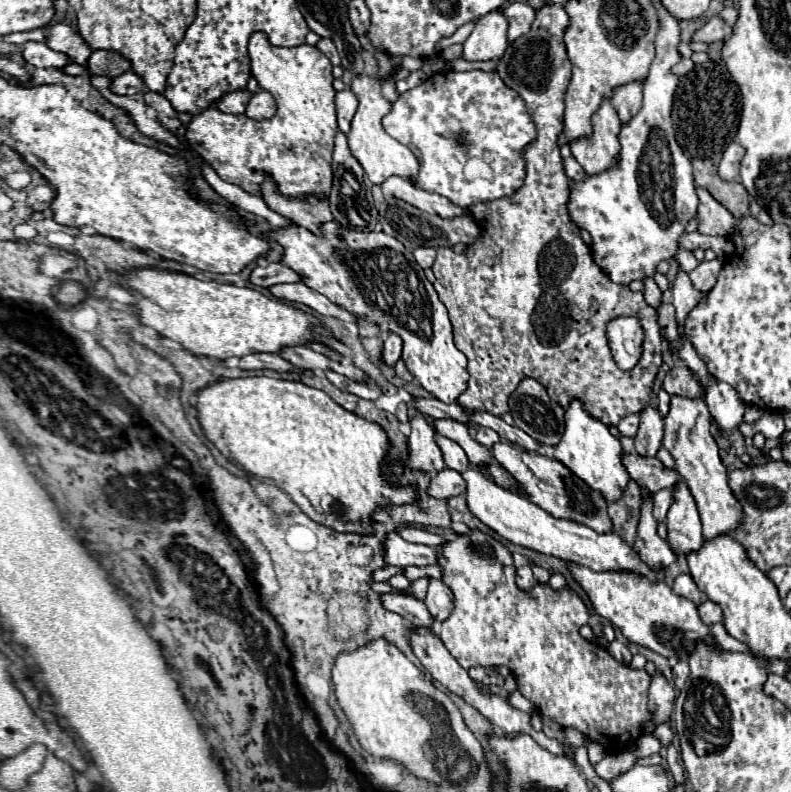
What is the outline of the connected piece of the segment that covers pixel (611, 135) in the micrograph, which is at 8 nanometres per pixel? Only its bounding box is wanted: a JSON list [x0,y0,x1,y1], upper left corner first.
[569,100,619,176]

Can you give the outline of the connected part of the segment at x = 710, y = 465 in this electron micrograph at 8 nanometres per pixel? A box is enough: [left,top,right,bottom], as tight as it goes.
[663,396,743,540]

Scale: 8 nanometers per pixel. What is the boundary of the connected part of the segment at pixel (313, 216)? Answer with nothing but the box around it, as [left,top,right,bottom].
[263,174,333,232]

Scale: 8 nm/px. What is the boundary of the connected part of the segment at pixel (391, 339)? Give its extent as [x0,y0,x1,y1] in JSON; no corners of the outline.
[383,332,403,366]

